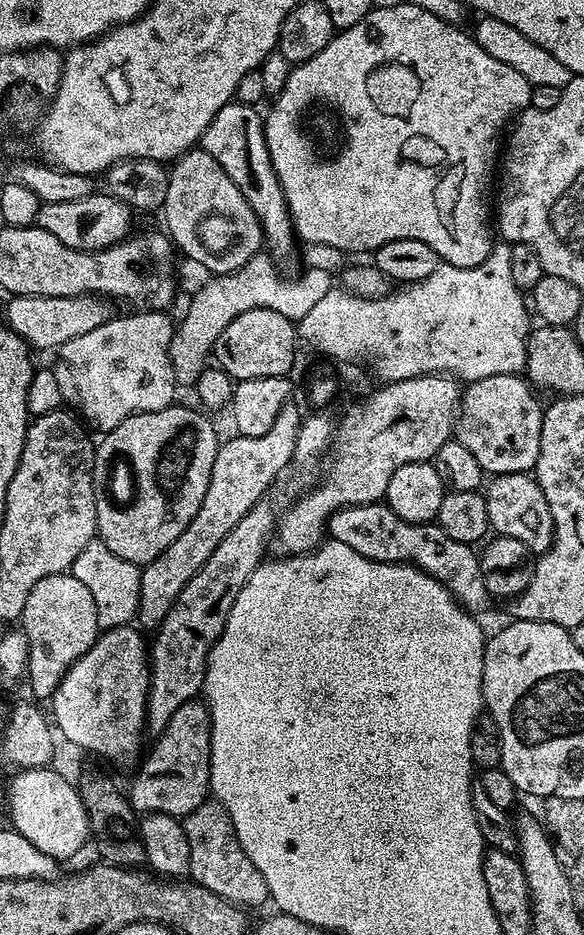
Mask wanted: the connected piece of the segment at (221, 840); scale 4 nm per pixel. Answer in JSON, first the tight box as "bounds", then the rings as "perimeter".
{"bounds":[182,798,269,910],"perimeter":[[[212,798],[205,800],[198,810],[183,817],[182,823],[186,830],[186,842],[190,842],[190,876],[195,883],[206,886],[206,890],[218,894],[218,898],[226,898],[226,902],[245,910],[269,903],[266,878],[262,878],[258,866],[250,862],[246,850],[242,850],[234,822],[219,802]]]}

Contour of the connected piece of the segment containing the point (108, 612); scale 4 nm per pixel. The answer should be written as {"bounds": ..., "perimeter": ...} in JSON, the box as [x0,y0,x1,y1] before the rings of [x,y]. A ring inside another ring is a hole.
{"bounds":[72,539,141,631],"perimeter":[[[100,539],[86,544],[72,567],[72,573],[90,590],[97,610],[99,629],[108,631],[129,625],[137,617],[141,596],[141,569],[139,565],[118,557]]]}

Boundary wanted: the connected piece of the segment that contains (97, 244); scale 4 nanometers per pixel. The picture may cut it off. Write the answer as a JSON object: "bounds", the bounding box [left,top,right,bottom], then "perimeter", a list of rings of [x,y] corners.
{"bounds":[35,190,134,252],"perimeter":[[[96,190],[90,196],[74,198],[74,202],[41,203],[35,227],[46,230],[46,234],[54,234],[62,246],[70,246],[79,252],[100,252],[128,239],[133,231],[132,216],[134,209],[126,202],[117,196],[109,196],[107,191]]]}

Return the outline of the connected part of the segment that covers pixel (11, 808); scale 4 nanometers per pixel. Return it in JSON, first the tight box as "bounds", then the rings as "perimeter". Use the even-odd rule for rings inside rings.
{"bounds":[8,766,92,862],"perimeter":[[[49,766],[47,768],[25,768],[23,770],[17,771],[17,776],[13,778],[12,781],[8,784],[8,816],[12,819],[10,822],[11,827],[16,830],[18,834],[20,834],[23,838],[26,838],[27,841],[32,842],[34,846],[38,848],[43,854],[50,855],[57,862],[63,862],[67,856],[72,856],[76,851],[79,850],[80,847],[83,846],[84,843],[89,843],[90,833],[92,827],[90,826],[90,822],[88,821],[88,815],[86,814],[86,806],[82,802],[82,798],[80,797],[80,789],[77,787],[75,783],[72,784],[67,780],[66,777],[63,776],[60,772],[55,772],[55,767]]]}

